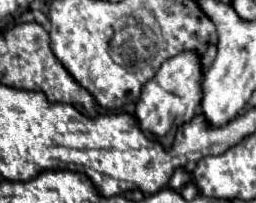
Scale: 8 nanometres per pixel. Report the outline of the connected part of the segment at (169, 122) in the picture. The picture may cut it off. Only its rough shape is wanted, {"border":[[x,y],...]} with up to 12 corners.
{"border":[[181,52],[143,84],[135,118],[171,148],[201,102],[199,54]]}

